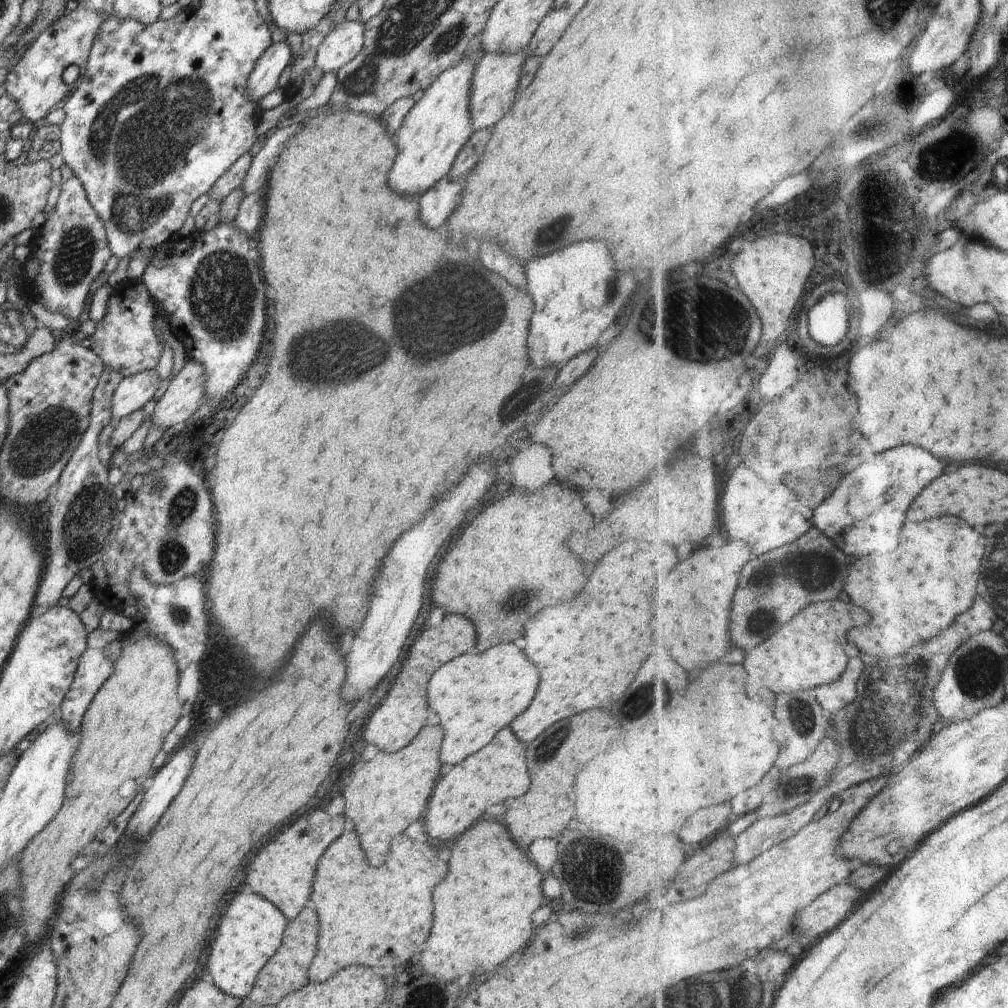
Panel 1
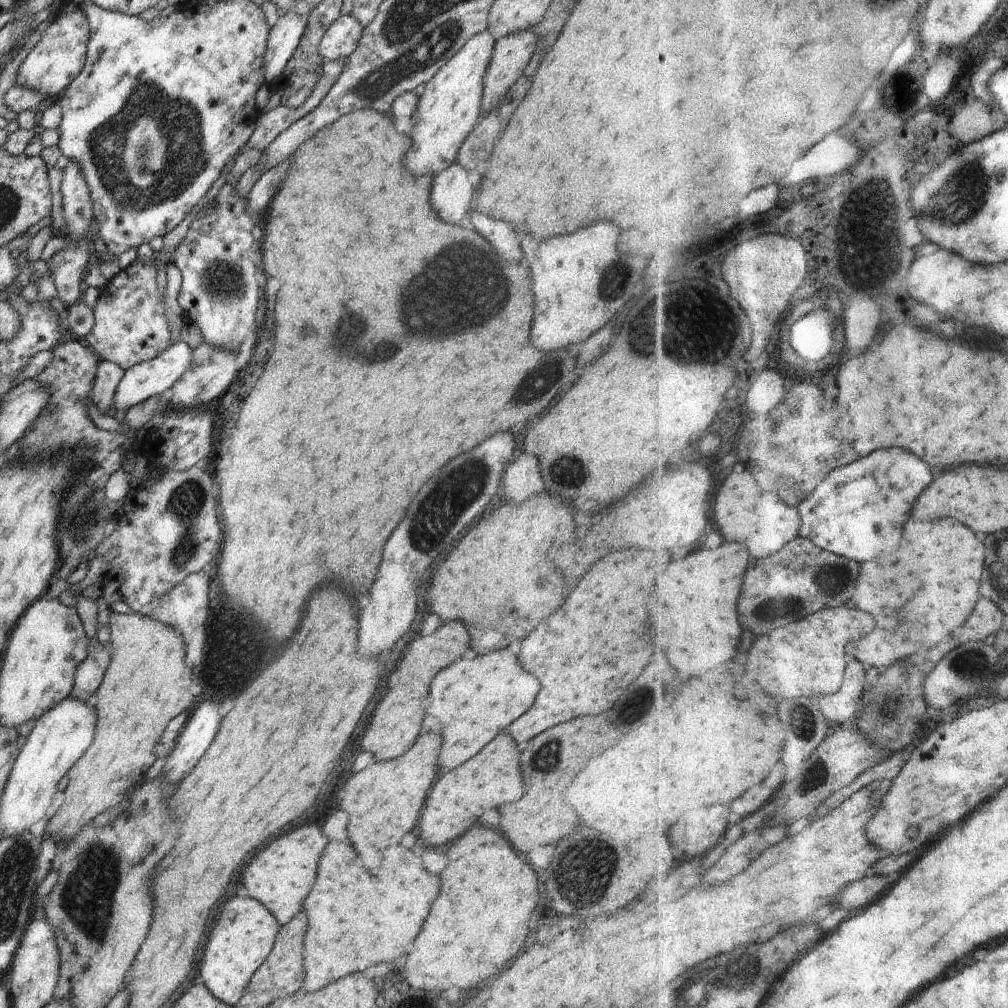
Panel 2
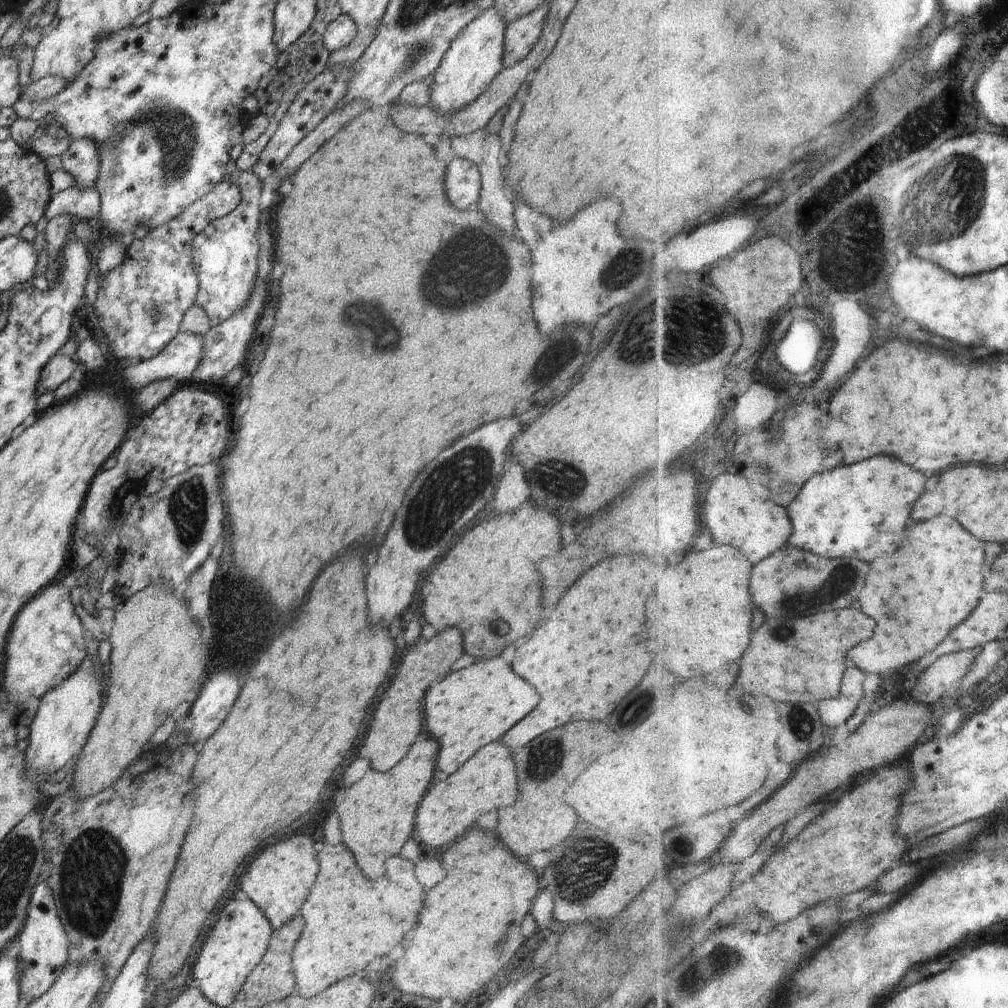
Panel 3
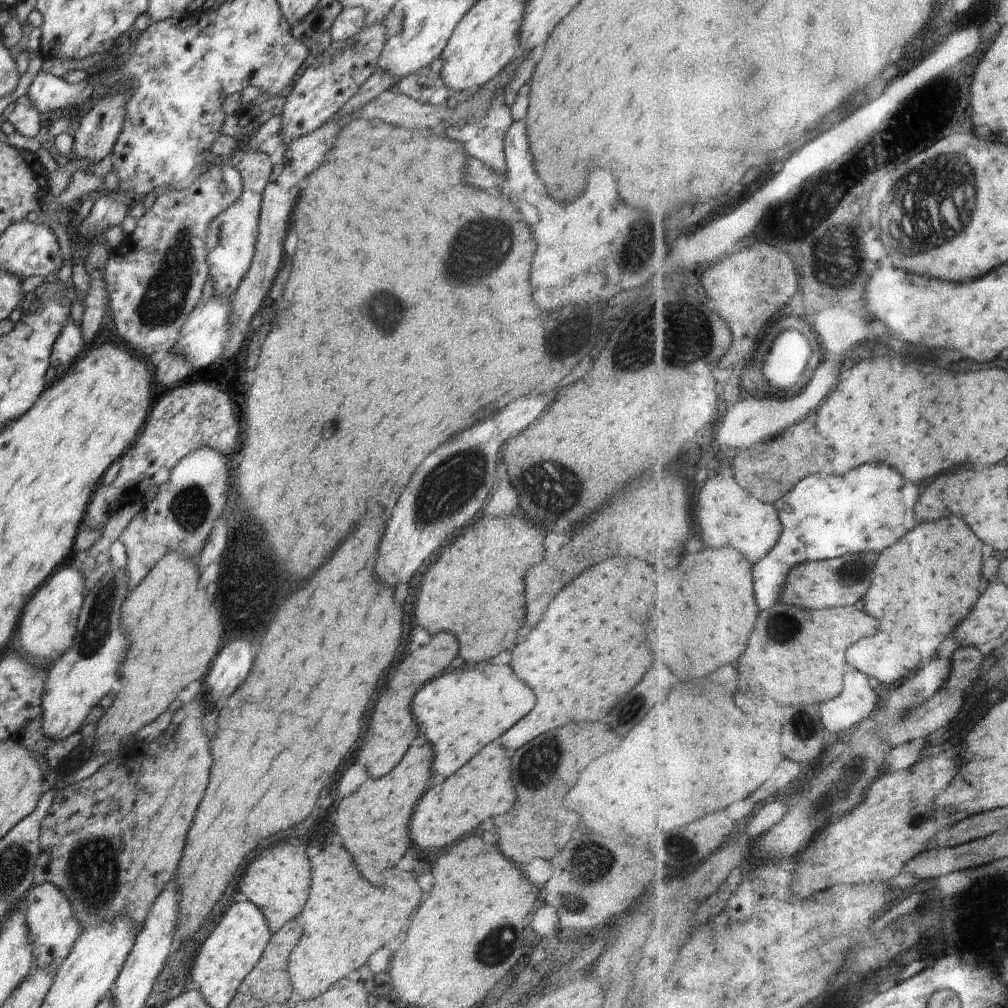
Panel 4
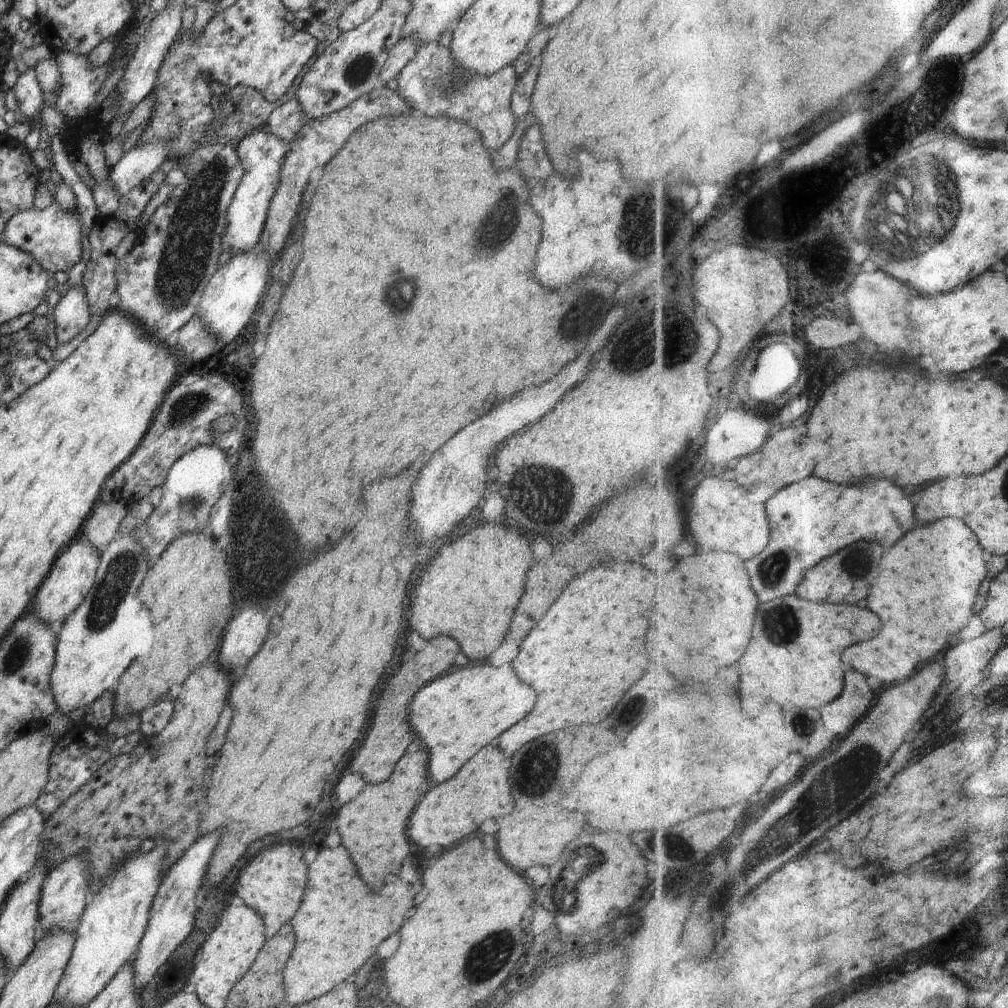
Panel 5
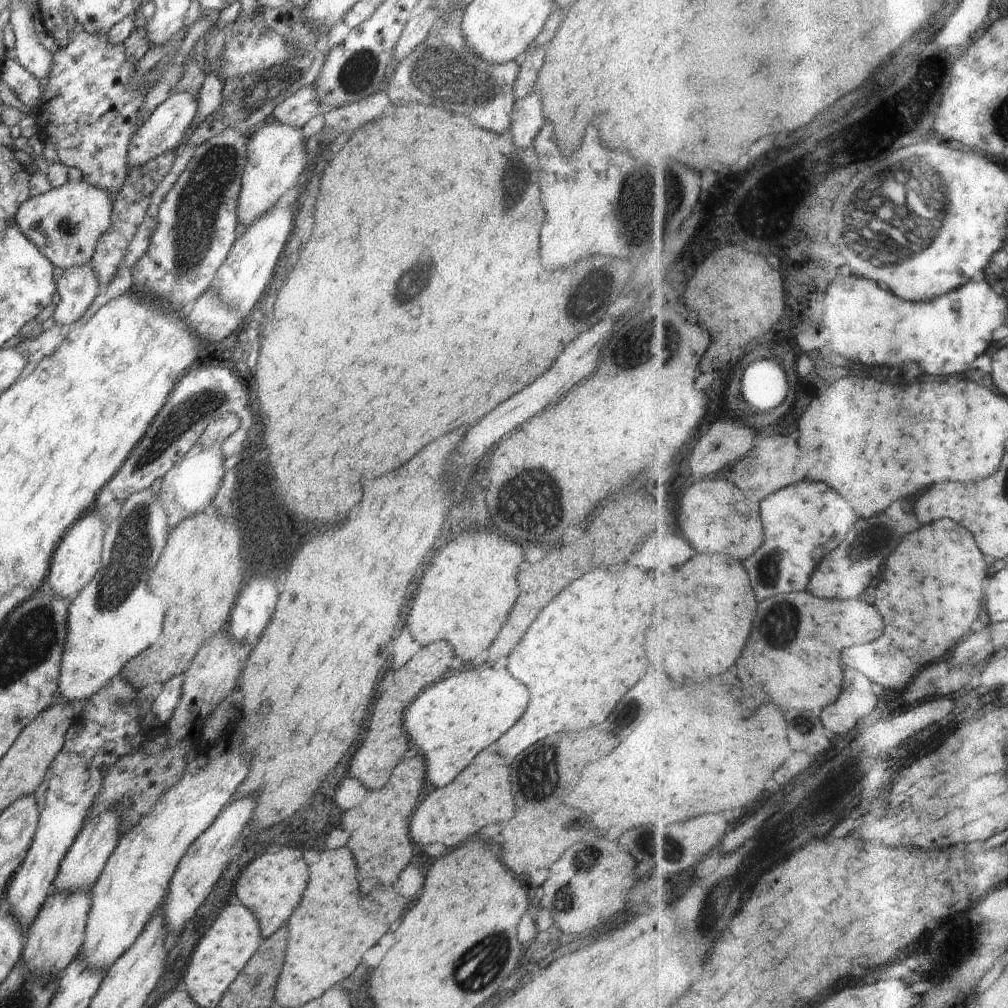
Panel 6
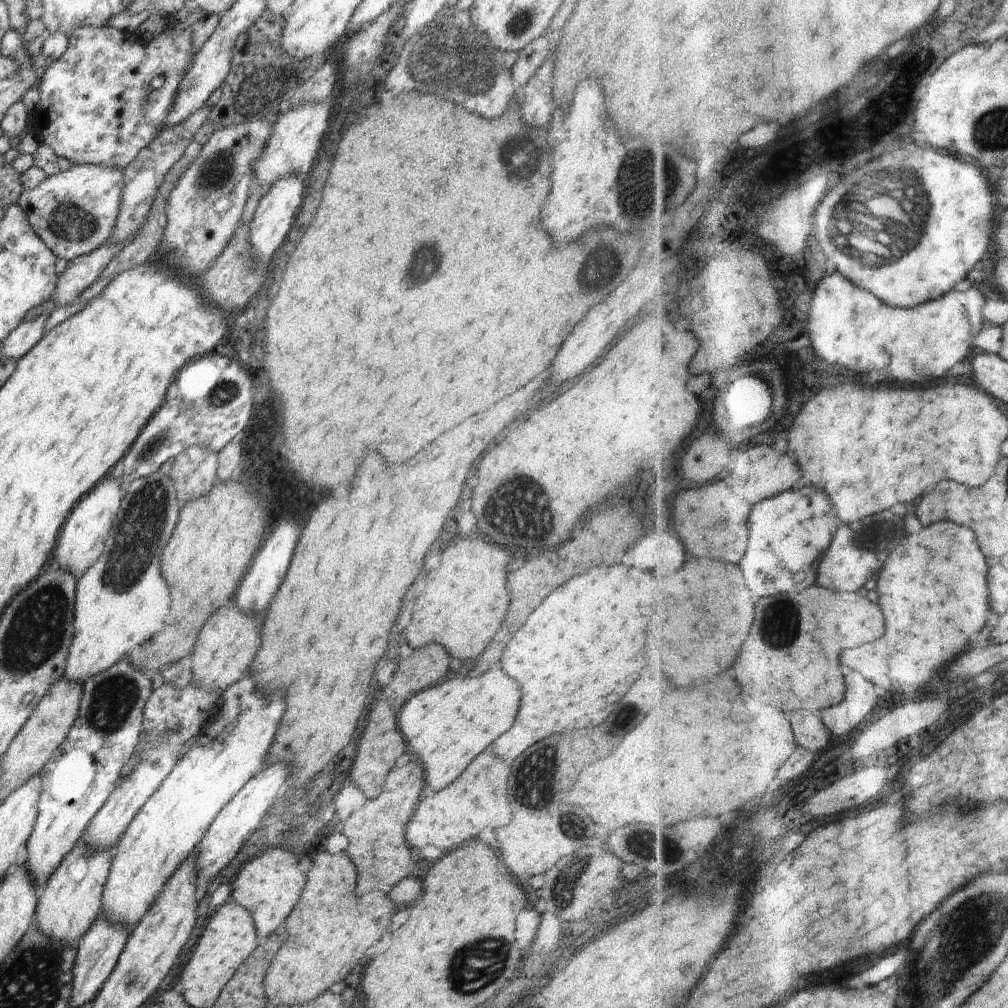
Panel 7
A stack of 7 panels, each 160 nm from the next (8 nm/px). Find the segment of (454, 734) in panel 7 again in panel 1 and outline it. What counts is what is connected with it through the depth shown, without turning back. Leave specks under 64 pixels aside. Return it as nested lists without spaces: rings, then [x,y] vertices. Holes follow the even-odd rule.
[[[497,644],[477,654],[464,653],[440,665],[427,684],[430,711],[440,717],[443,741],[441,764],[457,765],[484,748],[532,702],[538,690],[540,673],[514,644]]]

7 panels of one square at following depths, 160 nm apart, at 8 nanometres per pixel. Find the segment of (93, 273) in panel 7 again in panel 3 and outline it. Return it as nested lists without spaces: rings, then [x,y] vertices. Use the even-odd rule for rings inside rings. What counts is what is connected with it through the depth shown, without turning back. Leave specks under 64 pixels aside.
[[[54,355],[46,368],[42,370],[37,384],[37,396],[39,397],[48,390],[56,390],[62,382],[78,376],[82,370],[83,366],[79,364],[75,357]]]

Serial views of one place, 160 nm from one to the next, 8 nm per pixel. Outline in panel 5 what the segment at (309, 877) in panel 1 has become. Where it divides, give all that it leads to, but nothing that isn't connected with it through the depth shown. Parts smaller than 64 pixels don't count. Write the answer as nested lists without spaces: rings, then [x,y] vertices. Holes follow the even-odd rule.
[[[294,844],[274,846],[274,848],[270,848],[270,850],[259,853],[237,878],[234,896],[240,896],[245,904],[262,918],[265,924],[265,937],[267,940],[272,938],[272,936],[282,928],[283,924],[290,922],[290,920],[294,918],[296,910],[298,910],[300,904],[302,904],[304,887],[308,880],[308,867],[303,860],[304,851],[304,848],[294,846]]]

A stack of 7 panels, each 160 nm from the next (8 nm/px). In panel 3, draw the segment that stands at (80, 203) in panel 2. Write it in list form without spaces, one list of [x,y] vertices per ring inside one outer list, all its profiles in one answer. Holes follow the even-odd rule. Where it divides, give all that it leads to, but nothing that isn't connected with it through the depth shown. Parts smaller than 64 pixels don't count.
[[[90,139],[71,141],[68,149],[61,156],[63,170],[74,178],[78,189],[89,189],[95,184],[99,171],[99,151]]]

